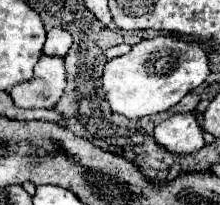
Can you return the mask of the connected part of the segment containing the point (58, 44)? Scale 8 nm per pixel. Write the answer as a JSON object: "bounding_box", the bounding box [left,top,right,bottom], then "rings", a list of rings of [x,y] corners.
{"bounding_box":[44,28,72,56],"rings":[[[52,28],[48,30],[48,38],[44,44],[44,54],[46,56],[64,56],[72,46],[72,36],[70,32],[62,28]]]}

